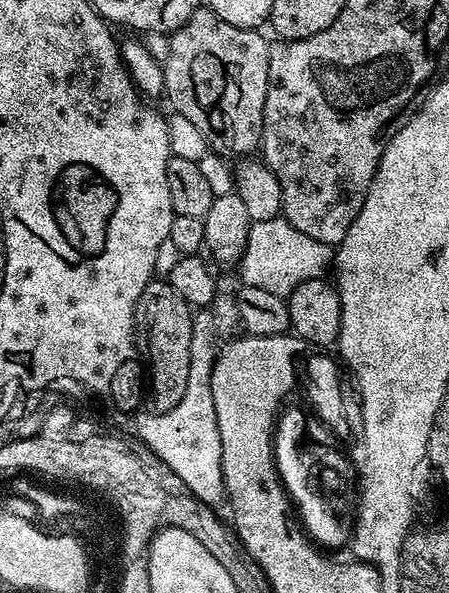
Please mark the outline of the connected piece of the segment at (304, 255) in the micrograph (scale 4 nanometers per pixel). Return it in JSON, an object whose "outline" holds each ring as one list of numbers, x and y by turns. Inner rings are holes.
{"outline":[[279,216,251,223,245,252,240,259,241,281,245,286,261,288,264,292,286,298,305,280,323,277,333,260,333,247,305,235,286,218]]}

